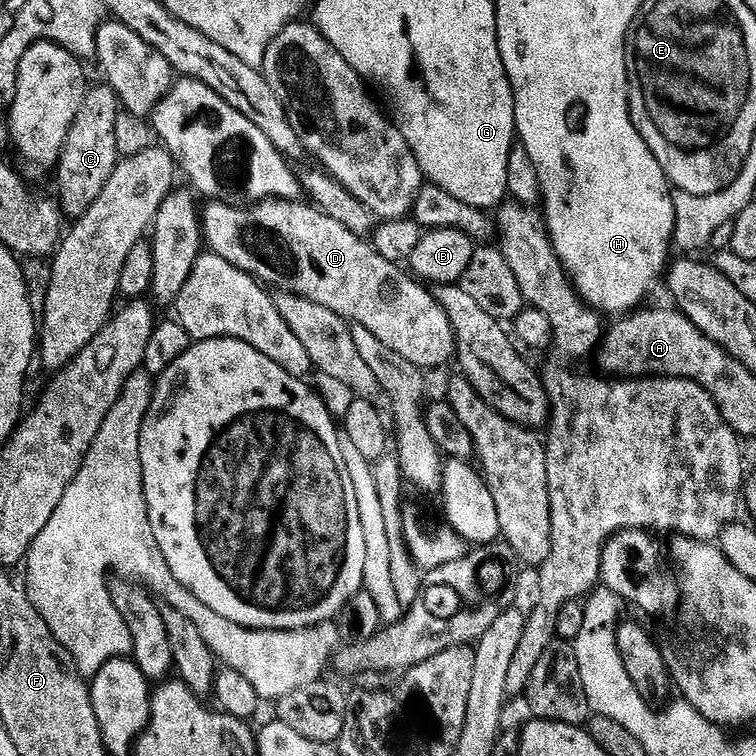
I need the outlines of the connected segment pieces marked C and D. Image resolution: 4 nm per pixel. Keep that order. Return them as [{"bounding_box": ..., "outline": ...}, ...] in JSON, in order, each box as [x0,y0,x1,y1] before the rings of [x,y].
[{"bounding_box":[55,82,122,221],"outline":[[[100,82],[100,85],[89,87],[86,98],[82,98],[82,110],[78,110],[78,118],[74,118],[74,126],[64,143],[64,149],[60,155],[60,163],[55,169],[56,188],[60,191],[58,195],[58,207],[65,217],[69,216],[69,221],[81,220],[90,206],[98,202],[98,194],[106,190],[106,182],[110,182],[110,174],[114,174],[117,164],[122,157],[118,150],[118,142],[114,139],[114,122],[118,122],[122,105],[117,98],[114,89],[108,87],[107,83]]]},{"bounding_box":[202,200,456,370],"outline":[[[263,200],[260,204],[237,206],[208,202],[202,208],[202,223],[211,255],[226,258],[230,266],[242,270],[247,276],[256,277],[269,289],[289,292],[291,296],[301,296],[310,302],[318,302],[318,306],[326,306],[326,310],[334,310],[341,320],[365,327],[384,346],[402,354],[421,370],[443,368],[448,359],[456,356],[454,326],[435,295],[427,292],[428,288],[403,267],[386,262],[386,258],[379,256],[367,239],[346,230],[342,222],[334,222],[334,218],[311,203]]]}]

